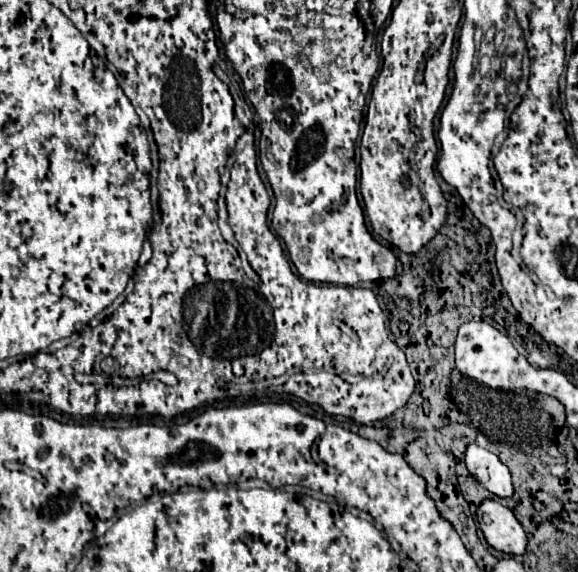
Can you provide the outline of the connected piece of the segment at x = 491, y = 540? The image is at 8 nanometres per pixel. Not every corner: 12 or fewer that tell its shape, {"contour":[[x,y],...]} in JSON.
{"contour":[[478,504],[480,530],[492,548],[524,554],[528,540],[510,508]]}

